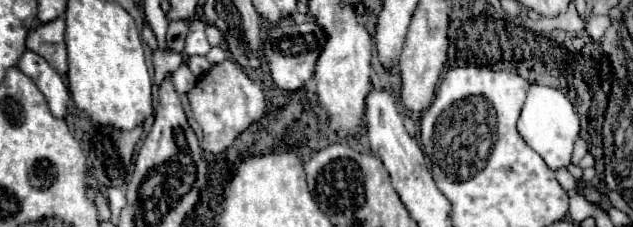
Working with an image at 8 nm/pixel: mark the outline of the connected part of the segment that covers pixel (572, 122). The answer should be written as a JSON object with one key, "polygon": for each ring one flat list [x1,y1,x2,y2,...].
{"polygon":[[532,83,526,103,522,107,520,119,518,119,518,131,524,137,524,141,546,161,548,167,568,167,572,157,574,139,580,133,580,119,572,107,572,103,556,89]]}

